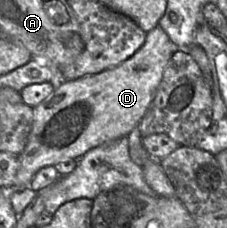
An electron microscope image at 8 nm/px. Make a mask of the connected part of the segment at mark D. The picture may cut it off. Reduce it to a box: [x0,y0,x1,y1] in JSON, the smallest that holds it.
[16,27,175,188]

